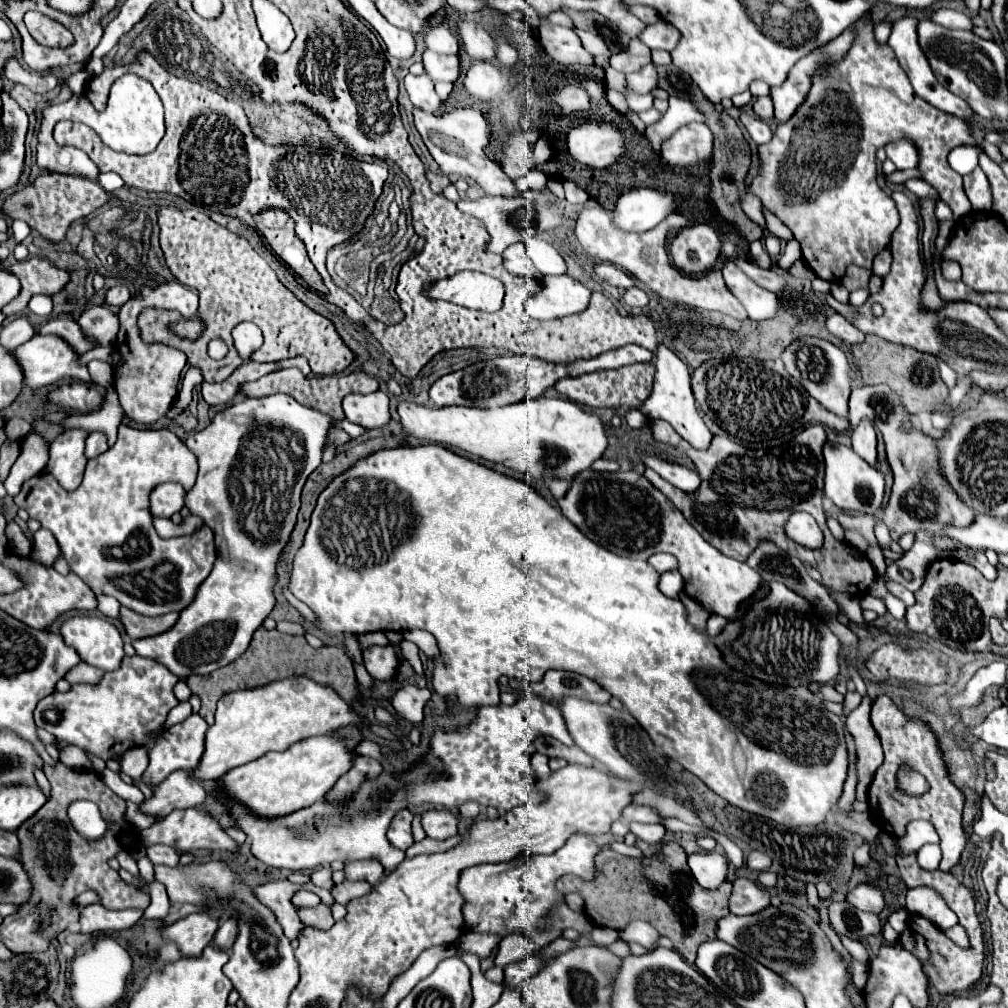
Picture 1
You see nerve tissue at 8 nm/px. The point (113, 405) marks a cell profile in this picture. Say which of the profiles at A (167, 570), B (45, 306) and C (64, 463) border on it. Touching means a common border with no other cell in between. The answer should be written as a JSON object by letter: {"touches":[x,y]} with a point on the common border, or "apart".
{"A":{"touches":[116,435]},"B":"apart","C":{"touches":[78,427]}}

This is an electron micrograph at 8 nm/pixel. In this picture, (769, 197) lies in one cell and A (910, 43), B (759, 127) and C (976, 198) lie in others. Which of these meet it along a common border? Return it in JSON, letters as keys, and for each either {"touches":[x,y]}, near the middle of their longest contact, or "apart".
{"A":{"touches":[917,94]},"B":{"touches":[769,141]},"C":{"touches":[966,194]}}

